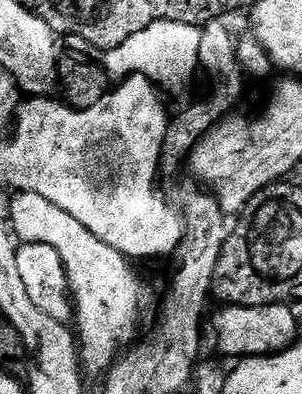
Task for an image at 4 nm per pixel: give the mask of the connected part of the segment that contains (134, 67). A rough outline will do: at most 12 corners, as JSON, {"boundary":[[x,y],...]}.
{"boundary":[[154,20],[106,49],[108,77],[185,88],[202,29]]}

